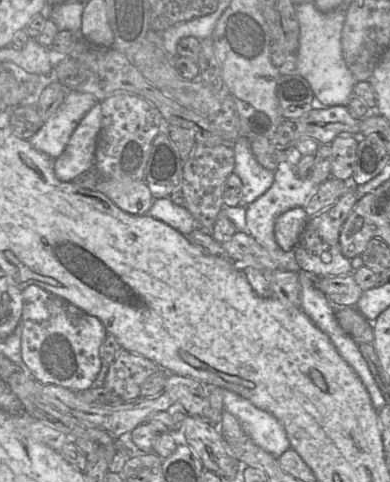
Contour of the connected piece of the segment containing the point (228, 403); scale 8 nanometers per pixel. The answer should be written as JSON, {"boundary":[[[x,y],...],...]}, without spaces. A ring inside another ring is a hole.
{"boundary":[[[223,388],[223,408],[233,414],[253,442],[279,458],[291,445],[281,422],[239,394]]]}

